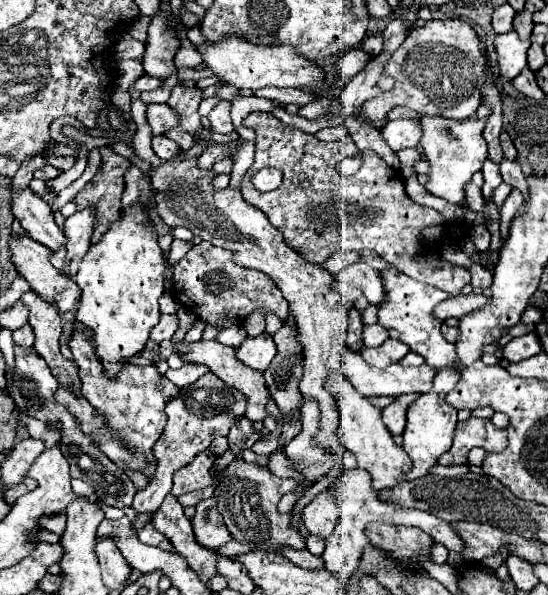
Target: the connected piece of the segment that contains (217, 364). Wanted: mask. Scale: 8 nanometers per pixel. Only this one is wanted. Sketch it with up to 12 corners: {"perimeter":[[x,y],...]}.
{"perimeter":[[182,341],[186,363],[204,363],[248,399],[246,417],[264,421],[272,401],[264,373],[236,359],[236,347]]}

